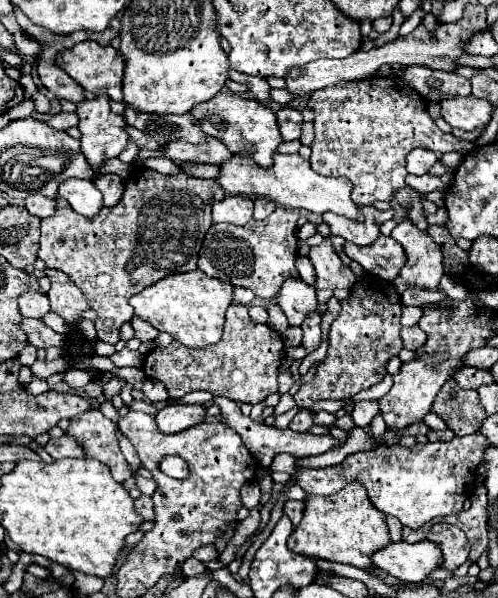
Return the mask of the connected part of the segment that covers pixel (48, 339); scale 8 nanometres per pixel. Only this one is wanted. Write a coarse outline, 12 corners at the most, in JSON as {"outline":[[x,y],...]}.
{"outline":[[22,319],[34,347],[64,347],[66,335],[52,331],[40,319]]}

